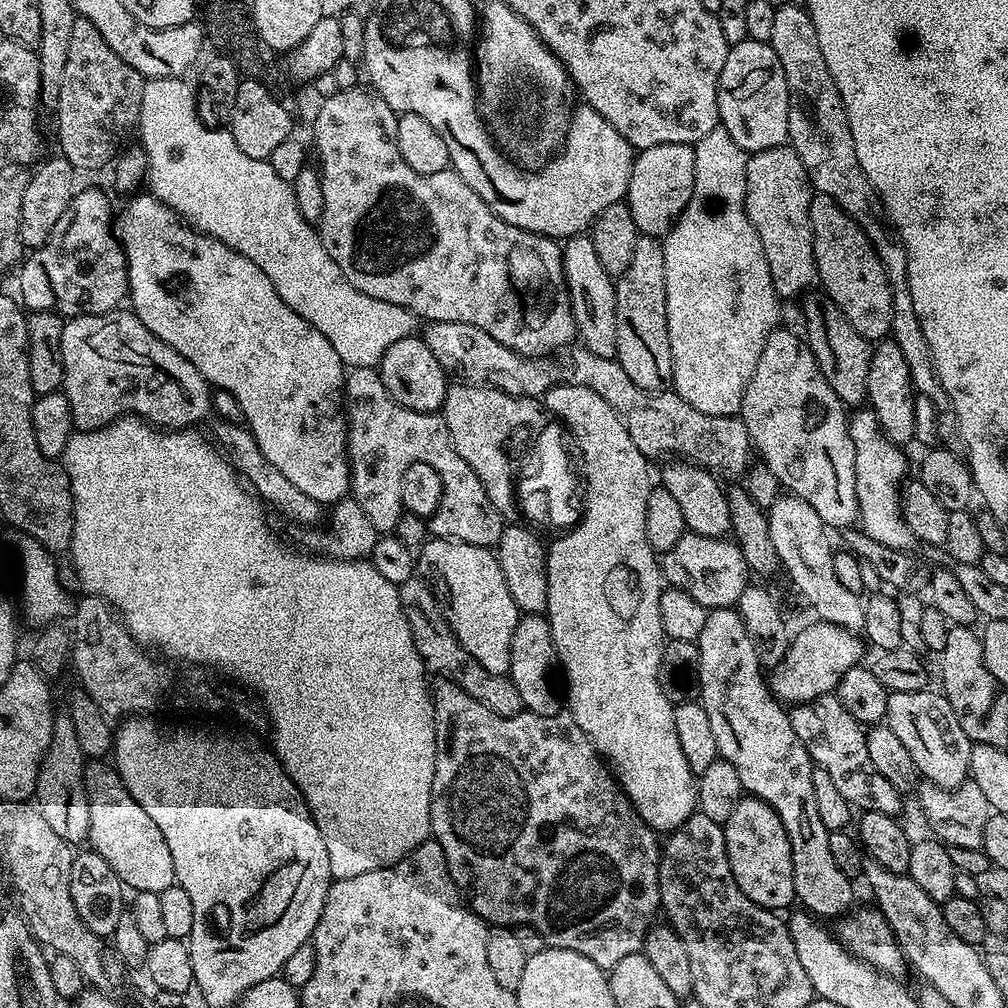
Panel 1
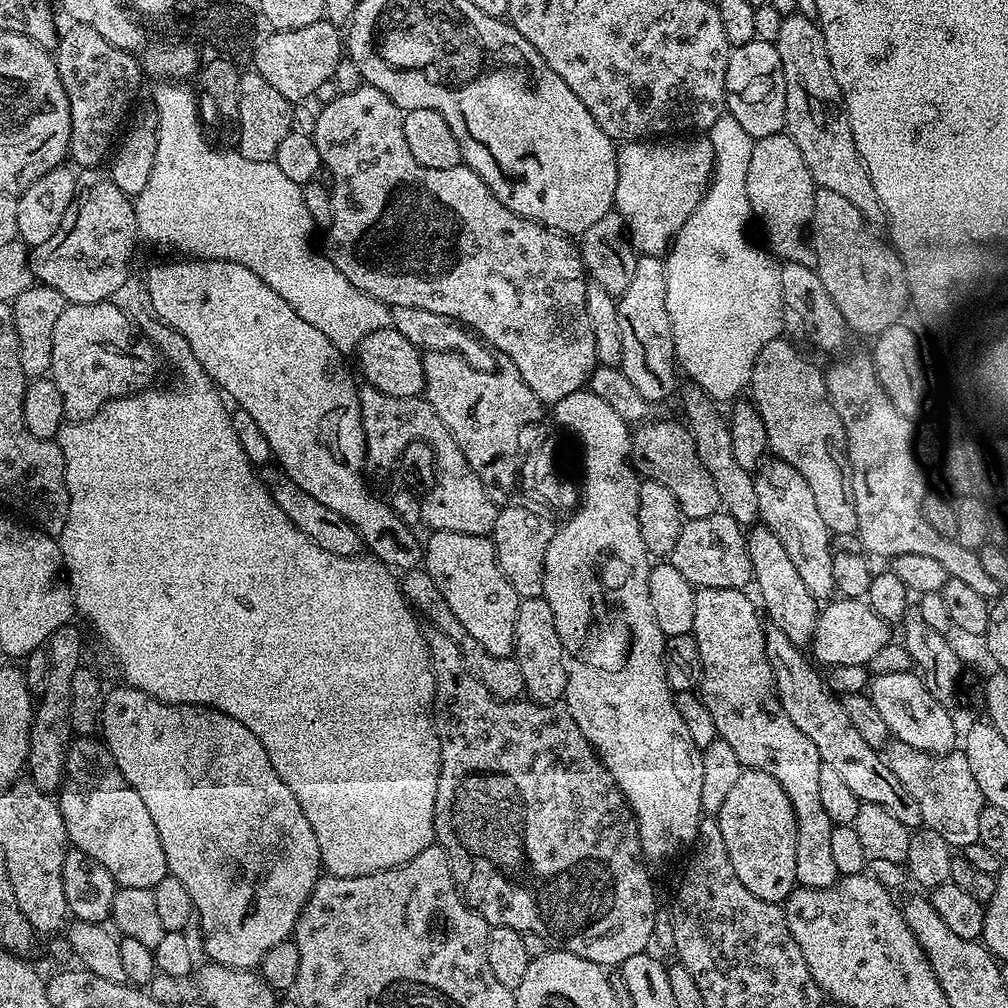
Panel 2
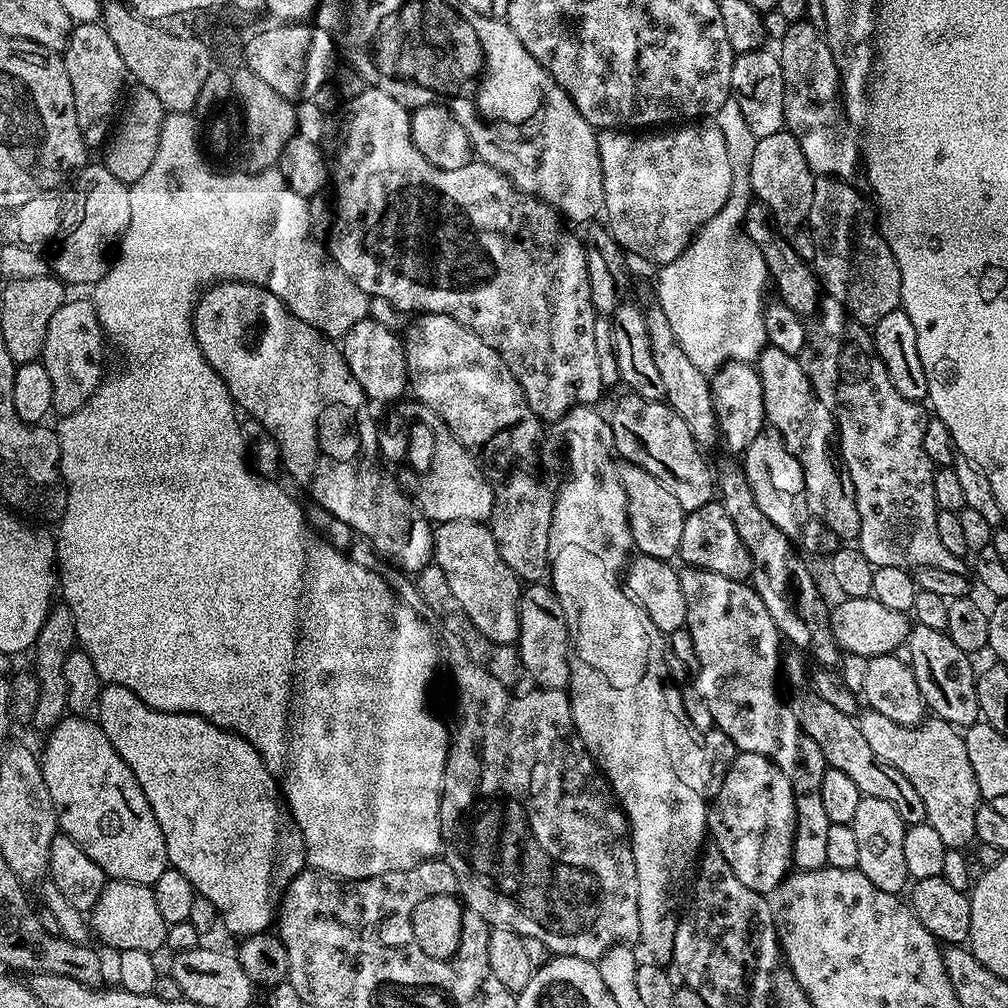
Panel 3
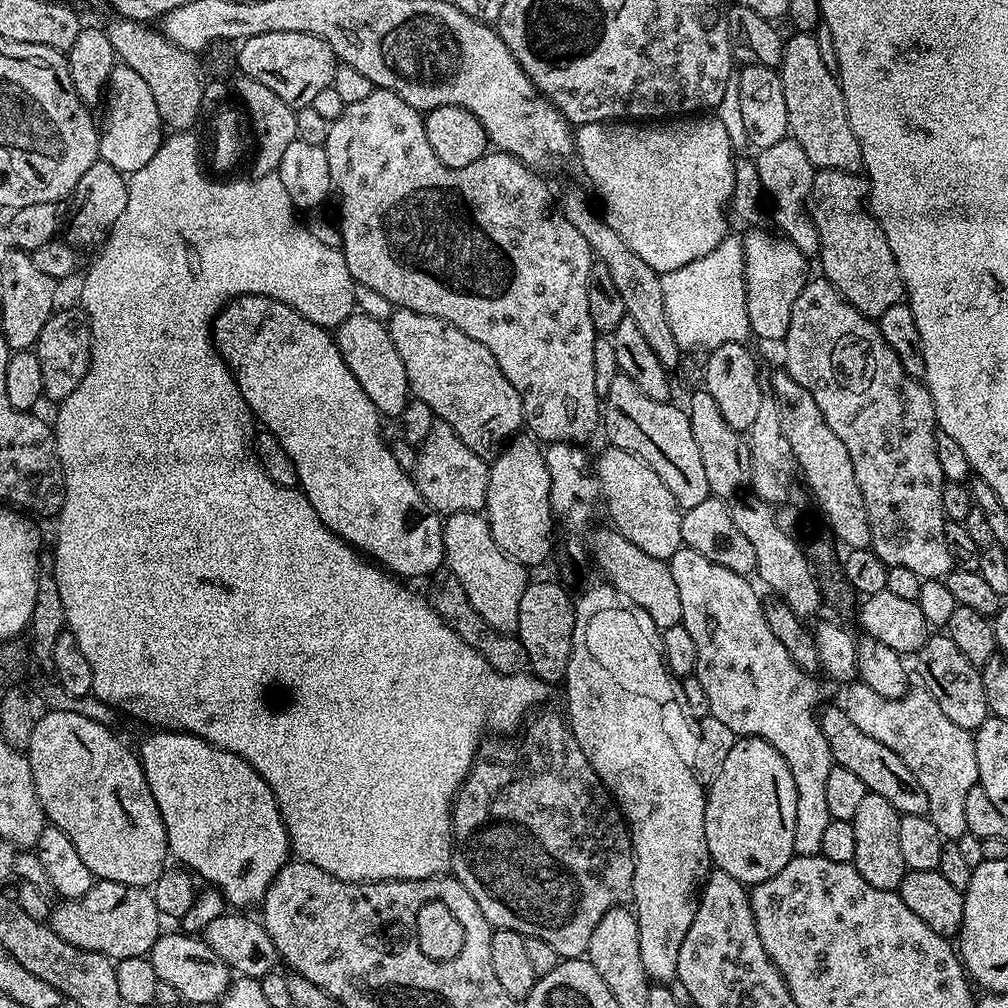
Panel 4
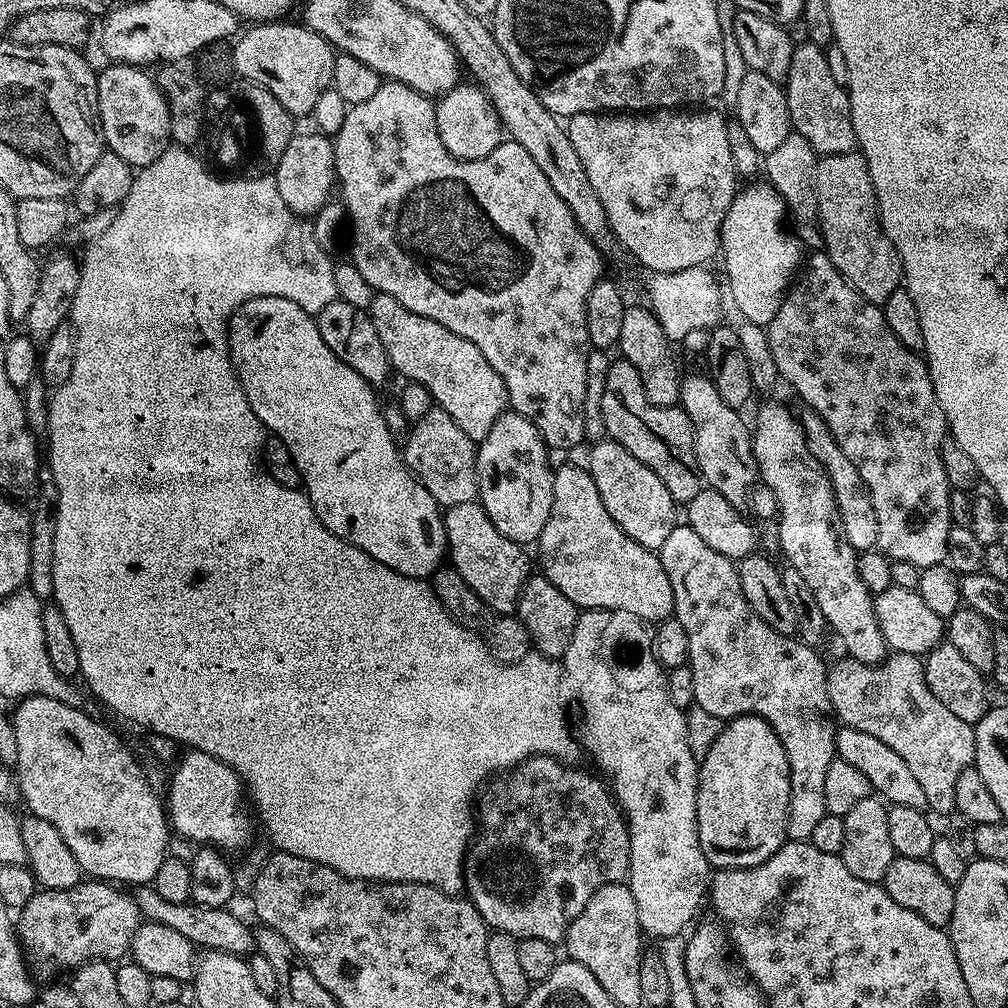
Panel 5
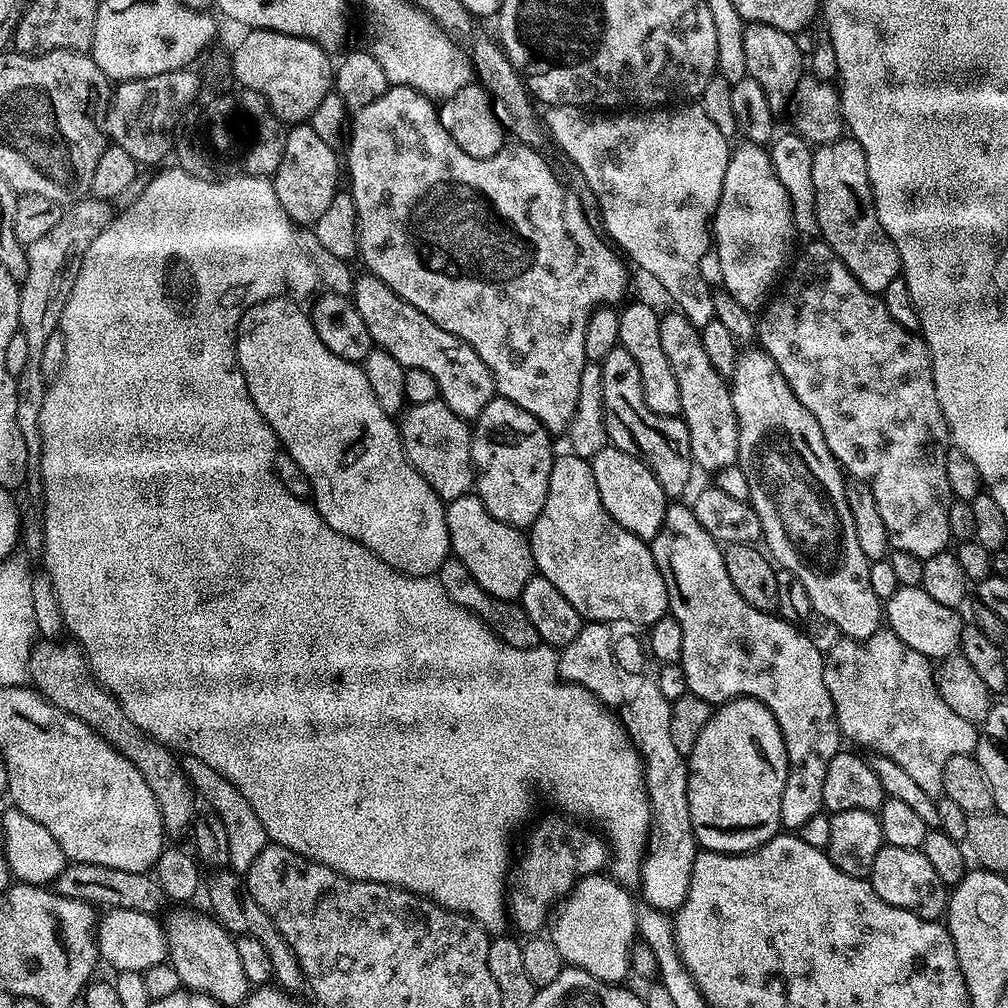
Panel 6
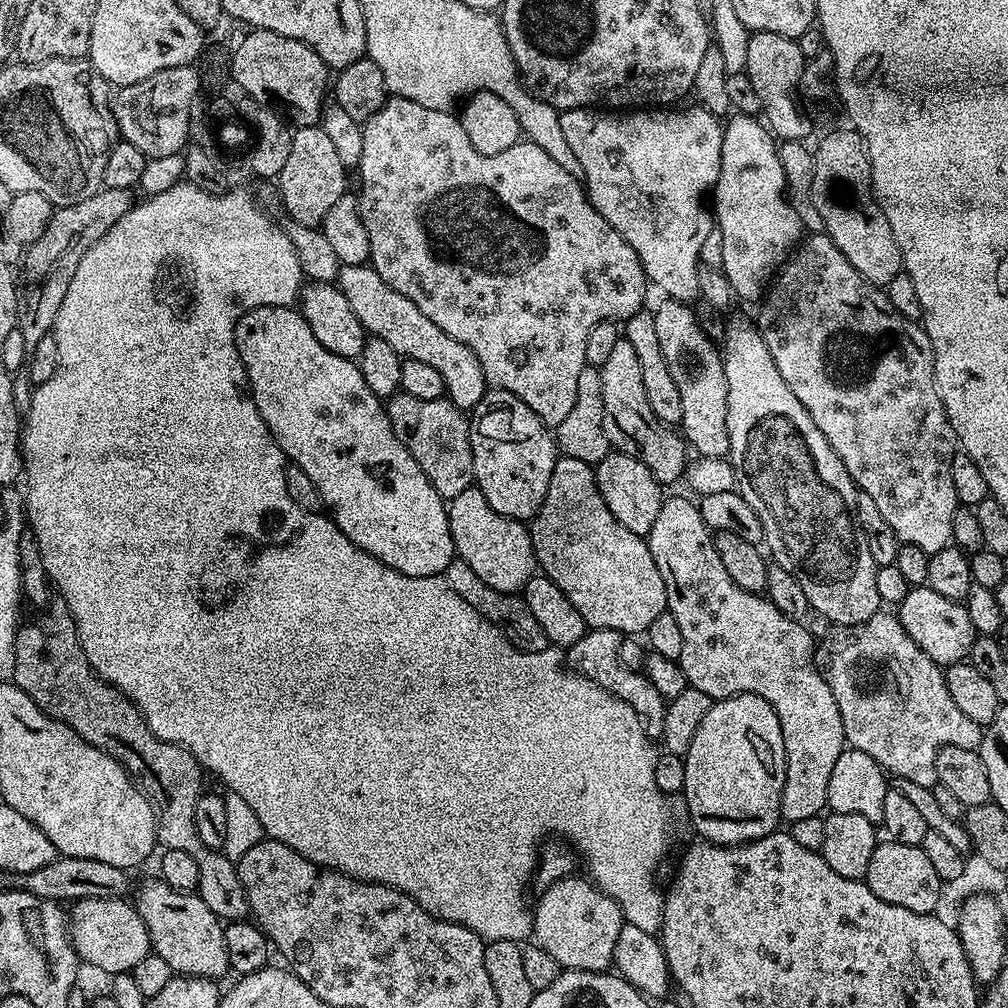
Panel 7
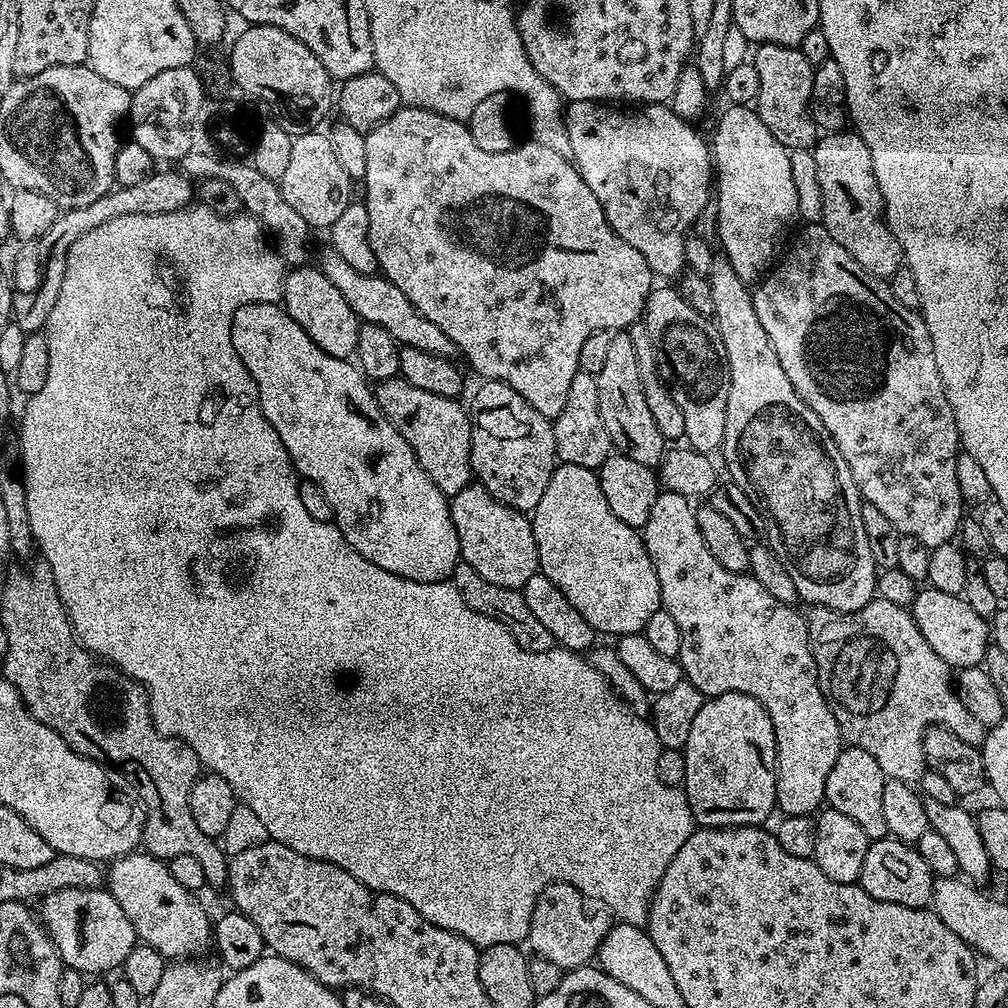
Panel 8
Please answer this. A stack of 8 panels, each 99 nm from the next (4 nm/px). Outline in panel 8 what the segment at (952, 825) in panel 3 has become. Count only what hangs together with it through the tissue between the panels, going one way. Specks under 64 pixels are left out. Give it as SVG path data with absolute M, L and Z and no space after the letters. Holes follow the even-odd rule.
M874 598L865 606L866 622L877 636L884 637L896 651L901 660L901 673L898 681L892 708L885 709L879 715L866 720L843 721L840 724L840 735L851 747L866 750L874 762L884 771L889 780L907 780L919 782L926 770L924 759L924 732L933 724L948 728L962 742L973 746L984 743L986 729L966 706L962 706L954 687L954 672L938 654L922 638L922 630L914 622L911 611L902 606L894 606L894 602Z

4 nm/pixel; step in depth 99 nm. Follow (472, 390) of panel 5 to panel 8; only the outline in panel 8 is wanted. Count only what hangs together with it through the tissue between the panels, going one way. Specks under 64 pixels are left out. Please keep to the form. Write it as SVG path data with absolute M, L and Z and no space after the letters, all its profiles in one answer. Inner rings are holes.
M331 246L325 247L325 252L318 261L318 267L322 274L326 274L326 278L330 278L330 283L342 293L342 298L350 302L350 310L354 310L354 314L360 317L363 323L382 326L386 334L390 334L396 339L397 344L405 348L426 350L435 356L449 358L457 355L456 343L446 338L446 334L442 334L442 330L438 330L438 326L434 326L430 318L423 316L412 305L410 298L406 298L406 294L402 294L402 290L398 290L398 286L391 284L383 274L362 274L354 270L354 266L349 266L342 259L342 254L338 254Z

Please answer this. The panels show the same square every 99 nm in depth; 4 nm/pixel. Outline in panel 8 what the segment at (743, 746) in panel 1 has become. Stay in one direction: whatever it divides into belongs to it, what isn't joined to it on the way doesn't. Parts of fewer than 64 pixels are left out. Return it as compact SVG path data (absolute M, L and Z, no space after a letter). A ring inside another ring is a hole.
M661 490L650 518L642 529L644 545L658 574L660 602L682 630L682 650L678 657L681 673L705 698L727 692L750 694L770 714L776 739L776 806L784 816L812 816L825 803L824 791L830 769L842 750L840 724L833 706L820 689L815 659L812 657L808 622L791 604L778 602L748 572L726 570L718 558L706 550L702 530L698 530L696 508L689 497Z

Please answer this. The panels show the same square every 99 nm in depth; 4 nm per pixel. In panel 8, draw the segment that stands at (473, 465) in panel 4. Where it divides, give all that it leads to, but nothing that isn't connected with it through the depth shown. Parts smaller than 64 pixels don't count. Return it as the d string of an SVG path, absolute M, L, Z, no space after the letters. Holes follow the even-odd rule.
M402 378L381 380L374 391L382 414L386 414L394 430L410 442L410 450L414 450L422 470L430 474L430 482L434 482L444 496L457 496L467 484L473 483L472 417L469 409L459 404L459 399L418 390L418 386L410 386L410 382Z

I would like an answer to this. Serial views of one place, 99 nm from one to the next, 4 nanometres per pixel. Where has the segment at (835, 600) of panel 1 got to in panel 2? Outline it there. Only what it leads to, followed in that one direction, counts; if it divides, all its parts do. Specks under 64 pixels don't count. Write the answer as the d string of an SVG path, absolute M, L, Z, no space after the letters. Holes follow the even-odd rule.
M768 458L756 468L754 479L763 527L769 528L778 538L778 542L786 546L786 554L790 554L802 582L806 582L806 590L814 594L816 601L827 601L835 589L832 565L834 547L832 548L831 544L833 541L830 539L826 522L822 522L818 514L818 505L814 502L810 486L806 486L806 478L802 478L802 474L798 474L785 460Z

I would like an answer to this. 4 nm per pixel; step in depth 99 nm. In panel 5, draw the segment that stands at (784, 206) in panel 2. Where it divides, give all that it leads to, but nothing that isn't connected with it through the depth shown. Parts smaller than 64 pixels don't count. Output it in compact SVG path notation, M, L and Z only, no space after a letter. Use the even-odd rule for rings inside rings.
M796 131L790 133L775 150L770 150L763 157L762 172L767 183L782 198L790 221L791 231L801 245L808 250L821 247L820 215L818 214L818 198L816 197L816 162L818 154Z

